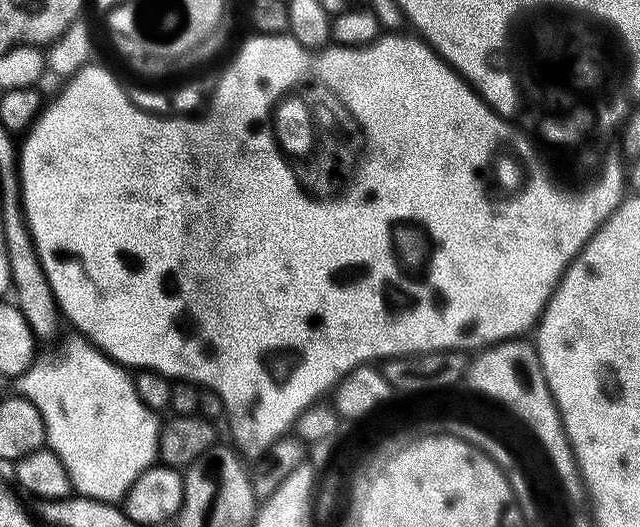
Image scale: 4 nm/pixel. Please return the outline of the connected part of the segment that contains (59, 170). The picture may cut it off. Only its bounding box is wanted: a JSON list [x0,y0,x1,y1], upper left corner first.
[16,34,624,458]

